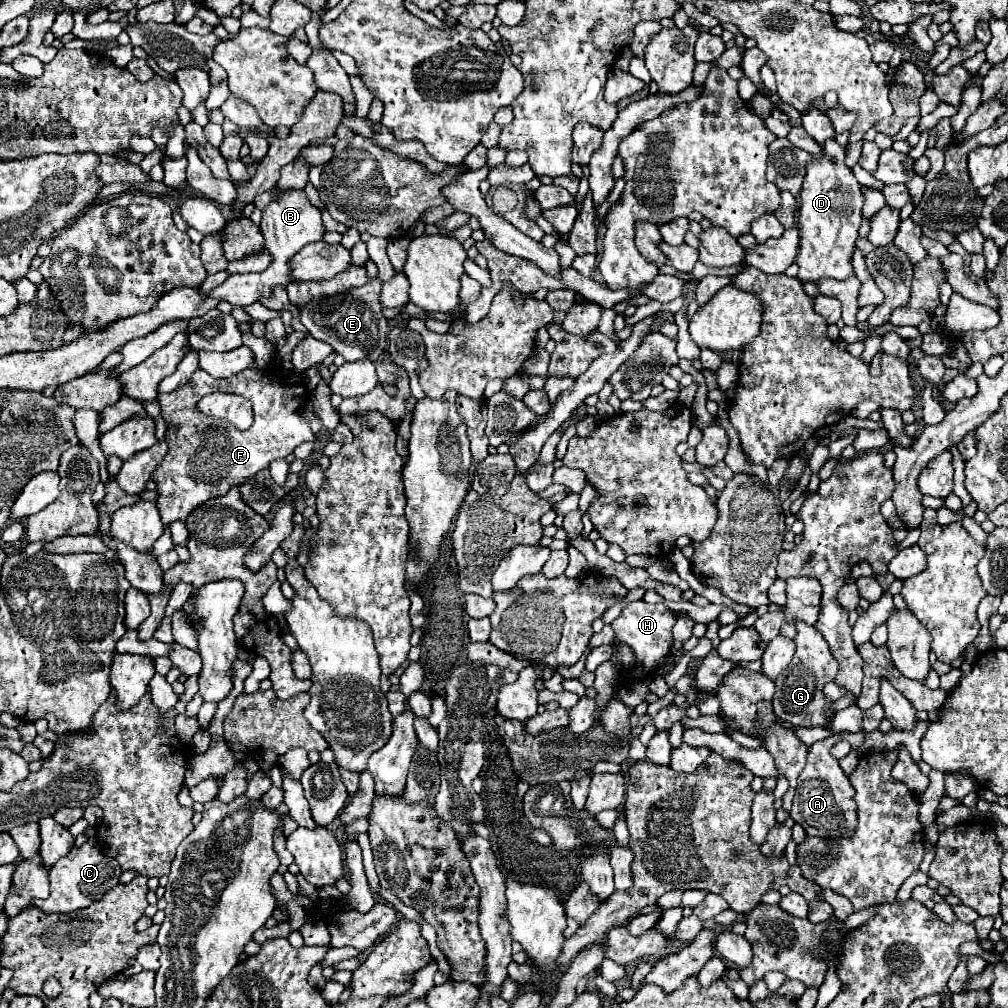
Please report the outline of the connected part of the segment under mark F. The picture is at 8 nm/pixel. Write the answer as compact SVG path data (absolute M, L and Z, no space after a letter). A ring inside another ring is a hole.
M306 337L292 351L292 371L284 371L278 365L260 369L256 363L252 363L250 369L244 369L234 377L214 379L206 371L198 369L186 385L174 389L172 393L158 395L162 417L168 421L168 453L154 469L152 479L158 493L156 507L164 527L170 527L174 521L184 521L208 499L224 497L232 487L252 479L258 471L266 469L272 459L284 459L290 455L296 445L304 441L316 441L308 421L302 417L302 407L308 399L302 373L312 365L322 363L330 353L330 345ZM214 391L242 395L252 401L254 423L248 431L234 429L230 421L214 421L214 417L198 413L196 403Z

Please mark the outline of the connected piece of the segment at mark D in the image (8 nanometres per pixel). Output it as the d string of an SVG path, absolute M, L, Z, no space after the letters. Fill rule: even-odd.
M832 137L822 147L822 157L806 165L798 209L800 247L796 263L800 267L800 281L818 281L822 277L846 279L854 273L850 257L854 253L854 241L858 239L858 227L862 223L864 197L860 191L862 185L844 163L844 153L844 147Z

